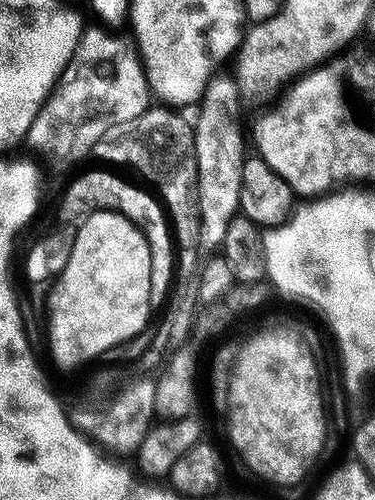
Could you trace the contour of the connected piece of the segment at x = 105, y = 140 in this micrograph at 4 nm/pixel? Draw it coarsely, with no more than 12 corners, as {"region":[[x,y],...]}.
{"region":[[149,107],[94,153],[170,201],[192,262],[200,227],[193,122]]}

